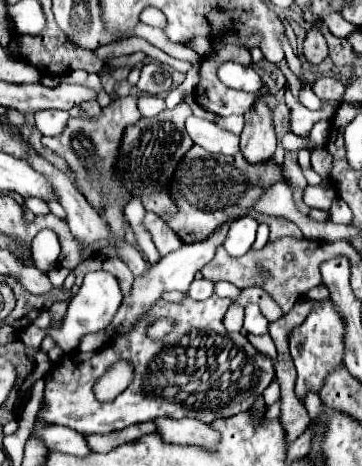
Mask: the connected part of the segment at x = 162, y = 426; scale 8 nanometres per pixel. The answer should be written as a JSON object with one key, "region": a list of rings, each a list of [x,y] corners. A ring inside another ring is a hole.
{"region":[[[157,418],[155,424],[157,424],[157,432],[163,436],[165,442],[199,444],[205,448],[213,448],[219,440],[219,434],[209,424],[191,418],[183,418],[179,420],[179,424],[175,424],[175,420],[169,418]]]}

